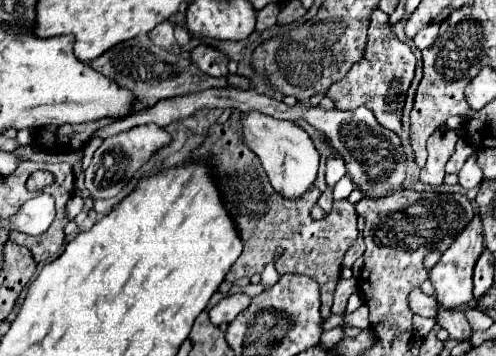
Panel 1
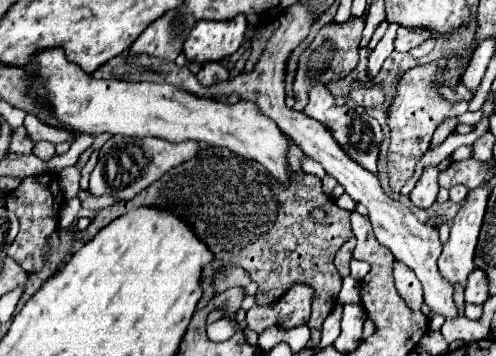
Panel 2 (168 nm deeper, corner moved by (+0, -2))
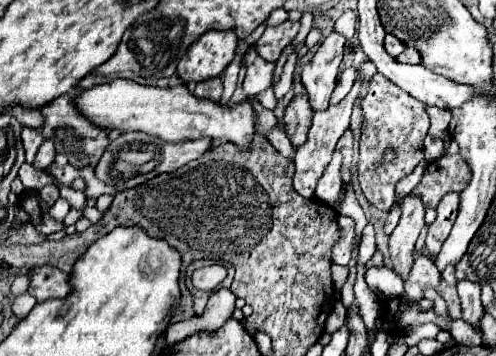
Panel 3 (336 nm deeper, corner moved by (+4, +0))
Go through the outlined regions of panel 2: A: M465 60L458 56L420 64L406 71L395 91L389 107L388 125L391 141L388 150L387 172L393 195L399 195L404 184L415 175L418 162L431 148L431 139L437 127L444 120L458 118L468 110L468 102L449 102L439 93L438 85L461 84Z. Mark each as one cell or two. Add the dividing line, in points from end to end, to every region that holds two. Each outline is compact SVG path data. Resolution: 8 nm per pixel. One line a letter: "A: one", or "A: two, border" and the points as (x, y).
A: one

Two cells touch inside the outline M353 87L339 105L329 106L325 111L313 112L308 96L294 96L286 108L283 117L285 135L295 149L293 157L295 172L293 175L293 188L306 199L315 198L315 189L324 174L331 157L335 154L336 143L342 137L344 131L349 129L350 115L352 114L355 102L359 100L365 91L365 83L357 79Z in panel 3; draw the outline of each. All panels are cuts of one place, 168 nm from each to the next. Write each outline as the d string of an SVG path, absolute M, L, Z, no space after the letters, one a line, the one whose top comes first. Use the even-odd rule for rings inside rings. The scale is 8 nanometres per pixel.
M357 79L353 84L352 89L339 105L329 106L329 109L325 109L325 111L313 112L308 139L304 145L301 145L298 150L295 150L296 155L293 157L293 163L295 165L293 188L296 193L299 193L299 195L306 199L315 198L315 189L320 176L324 174L328 163L331 161L331 157L335 154L336 143L343 136L344 131L349 129L350 115L353 112L352 108L355 102L359 100L365 91L365 83L361 82L360 79Z
M294 96L283 117L285 135L290 139L293 149L298 150L308 139L312 124L313 109L308 96Z

